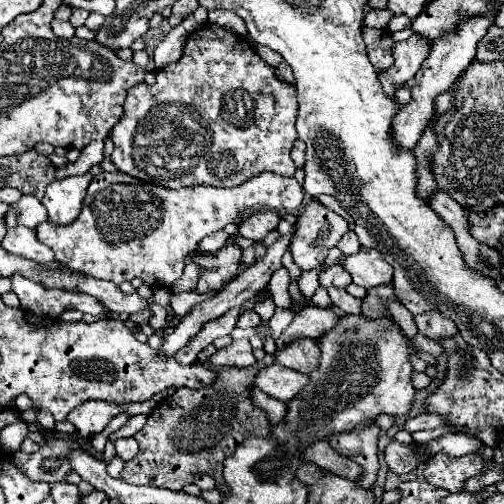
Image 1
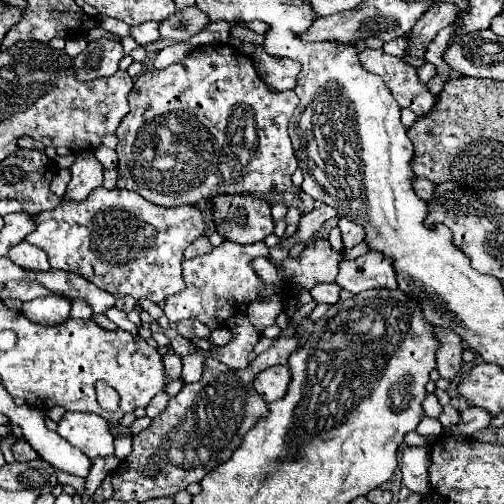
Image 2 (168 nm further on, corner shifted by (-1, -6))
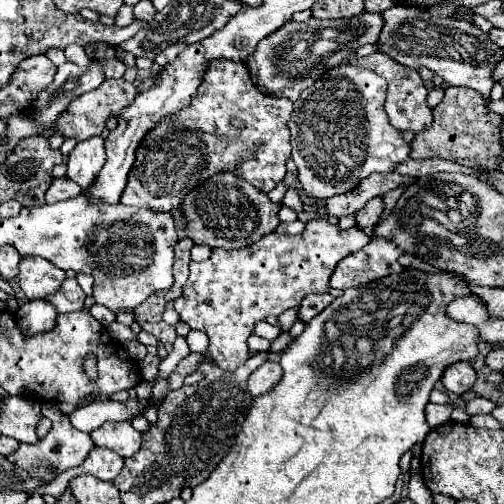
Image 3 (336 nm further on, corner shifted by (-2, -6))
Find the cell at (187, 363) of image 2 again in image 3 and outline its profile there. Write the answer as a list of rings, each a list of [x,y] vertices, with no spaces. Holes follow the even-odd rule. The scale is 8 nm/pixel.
[[[314,218],[306,222],[306,228],[300,236],[280,236],[276,232],[262,236],[256,244],[242,250],[212,250],[210,258],[204,262],[190,262],[190,276],[182,288],[180,298],[174,300],[174,308],[180,314],[180,320],[186,322],[194,330],[202,330],[208,334],[210,346],[208,352],[202,354],[188,354],[176,370],[168,376],[170,390],[176,390],[182,386],[184,378],[198,370],[200,360],[210,358],[218,368],[222,370],[236,370],[240,364],[248,360],[247,340],[254,332],[254,324],[258,320],[264,320],[266,316],[280,316],[284,310],[294,308],[300,304],[300,300],[314,292],[328,292],[328,280],[336,268],[336,264],[346,258],[352,252],[358,252],[370,242],[370,236],[366,236],[358,228],[342,230],[340,226],[330,224],[326,218]]]

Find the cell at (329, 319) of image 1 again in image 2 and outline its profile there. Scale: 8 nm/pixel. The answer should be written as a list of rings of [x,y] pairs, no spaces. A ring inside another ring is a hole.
[[[293,334],[293,336],[279,336],[273,342],[273,346],[269,350],[265,350],[263,354],[259,354],[253,360],[253,364],[249,364],[249,368],[245,368],[245,370],[231,370],[225,364],[217,362],[215,358],[207,358],[203,378],[193,384],[183,384],[181,392],[169,400],[165,412],[155,416],[147,430],[133,436],[131,456],[127,456],[111,474],[113,498],[143,502],[143,500],[159,498],[159,496],[175,496],[177,492],[185,490],[187,484],[201,482],[205,474],[209,474],[219,464],[227,462],[229,456],[241,446],[243,436],[257,424],[257,420],[261,420],[269,414],[267,402],[261,398],[253,398],[253,396],[257,396],[257,392],[253,390],[253,380],[257,378],[257,374],[261,370],[267,370],[277,364],[287,366],[289,356],[297,350],[299,350],[299,336]]]

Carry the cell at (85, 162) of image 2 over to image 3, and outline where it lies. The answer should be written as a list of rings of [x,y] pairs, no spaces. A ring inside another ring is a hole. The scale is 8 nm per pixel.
[[[90,136],[86,142],[78,142],[68,158],[68,178],[88,188],[106,160],[104,140],[100,136]]]

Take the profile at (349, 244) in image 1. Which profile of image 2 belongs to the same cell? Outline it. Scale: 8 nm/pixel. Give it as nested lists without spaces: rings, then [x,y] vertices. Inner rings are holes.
[[[345,218],[339,220],[339,230],[341,230],[341,236],[343,236],[345,248],[353,248],[353,246],[361,244],[363,238],[365,238],[363,228],[359,224],[351,222],[351,220],[345,220]]]

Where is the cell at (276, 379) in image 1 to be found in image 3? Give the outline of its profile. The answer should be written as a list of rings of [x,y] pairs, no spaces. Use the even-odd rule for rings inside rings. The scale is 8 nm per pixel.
[[[264,362],[262,366],[258,366],[256,372],[250,374],[250,378],[248,378],[248,390],[250,390],[250,394],[252,396],[266,394],[282,378],[280,370],[282,368],[276,362]]]

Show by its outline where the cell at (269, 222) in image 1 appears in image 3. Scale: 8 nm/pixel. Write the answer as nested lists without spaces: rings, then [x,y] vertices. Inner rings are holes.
[[[218,172],[212,178],[200,182],[182,200],[182,216],[186,220],[184,232],[196,246],[238,250],[258,242],[262,236],[274,232],[280,224],[278,210],[282,206],[272,202],[264,192],[256,190],[246,180],[232,172]]]

